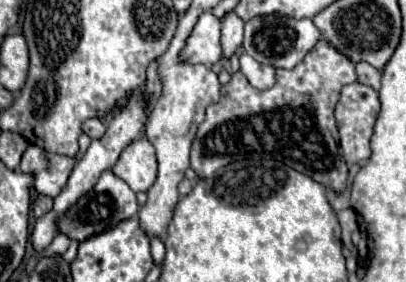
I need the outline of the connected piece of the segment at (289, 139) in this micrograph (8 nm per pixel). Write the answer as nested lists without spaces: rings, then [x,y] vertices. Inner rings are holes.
[[[319,39],[297,67],[277,69],[271,89],[257,91],[239,71],[233,73],[231,81],[221,87],[219,101],[207,107],[207,117],[197,129],[191,147],[191,169],[199,179],[207,179],[237,159],[269,159],[271,155],[271,159],[293,167],[317,183],[343,191],[347,165],[337,143],[333,111],[343,85],[355,81],[355,63],[345,59],[327,39]]]

